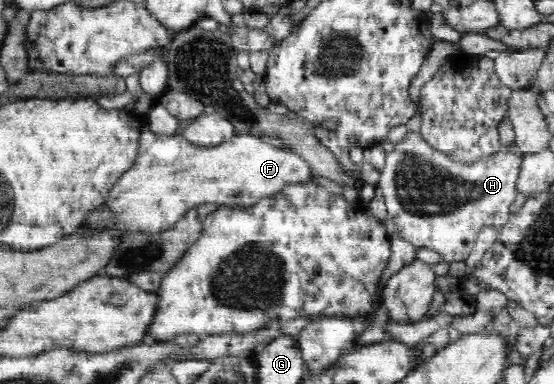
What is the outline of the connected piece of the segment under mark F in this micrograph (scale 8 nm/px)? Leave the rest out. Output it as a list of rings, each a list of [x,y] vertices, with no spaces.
[[[145,129],[140,143],[140,157],[138,158],[136,164],[133,165],[132,168],[120,178],[120,181],[116,184],[115,189],[112,190],[112,196],[108,198],[109,206],[112,206],[112,210],[117,210],[121,215],[123,215],[124,226],[127,226],[127,229],[131,230],[133,233],[147,232],[155,234],[155,232],[168,229],[169,227],[173,226],[173,224],[177,222],[178,219],[181,218],[182,214],[187,212],[189,208],[192,206],[198,206],[202,203],[218,203],[223,207],[247,207],[257,204],[257,201],[261,200],[261,198],[270,198],[270,196],[277,194],[277,192],[287,185],[315,185],[315,187],[321,187],[315,184],[316,174],[314,174],[314,170],[311,168],[311,165],[304,158],[301,158],[301,155],[298,155],[296,152],[293,152],[292,150],[289,150],[281,145],[273,143],[272,141],[267,141],[264,138],[257,138],[251,135],[235,134],[231,140],[228,140],[221,145],[206,147],[193,144],[188,138],[185,138],[184,135],[158,135],[150,129]]]

